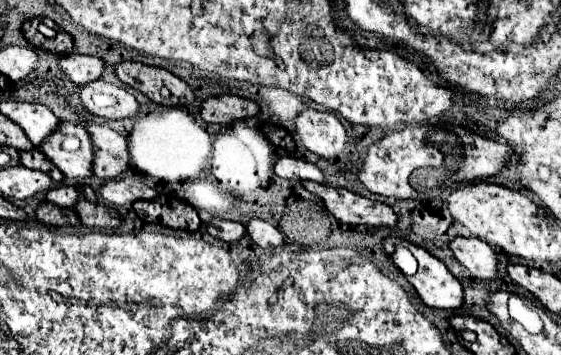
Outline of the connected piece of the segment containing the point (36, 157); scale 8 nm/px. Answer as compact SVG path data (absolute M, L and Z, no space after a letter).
M31 150L31 152L21 152L21 164L25 168L33 168L33 170L41 170L45 174L49 174L53 178L53 182L61 182L65 178L65 174L61 174L61 170L57 170L49 158L45 158L45 154L41 154L41 150Z

